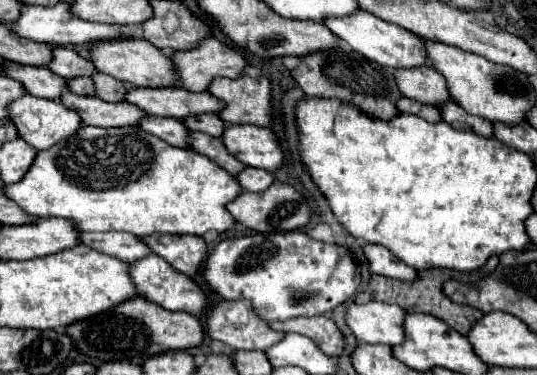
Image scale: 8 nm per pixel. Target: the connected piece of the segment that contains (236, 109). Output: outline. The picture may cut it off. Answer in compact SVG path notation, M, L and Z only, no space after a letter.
M241 75L237 79L215 77L207 87L211 95L225 103L219 111L229 125L251 123L267 127L271 121L271 83L265 77Z

